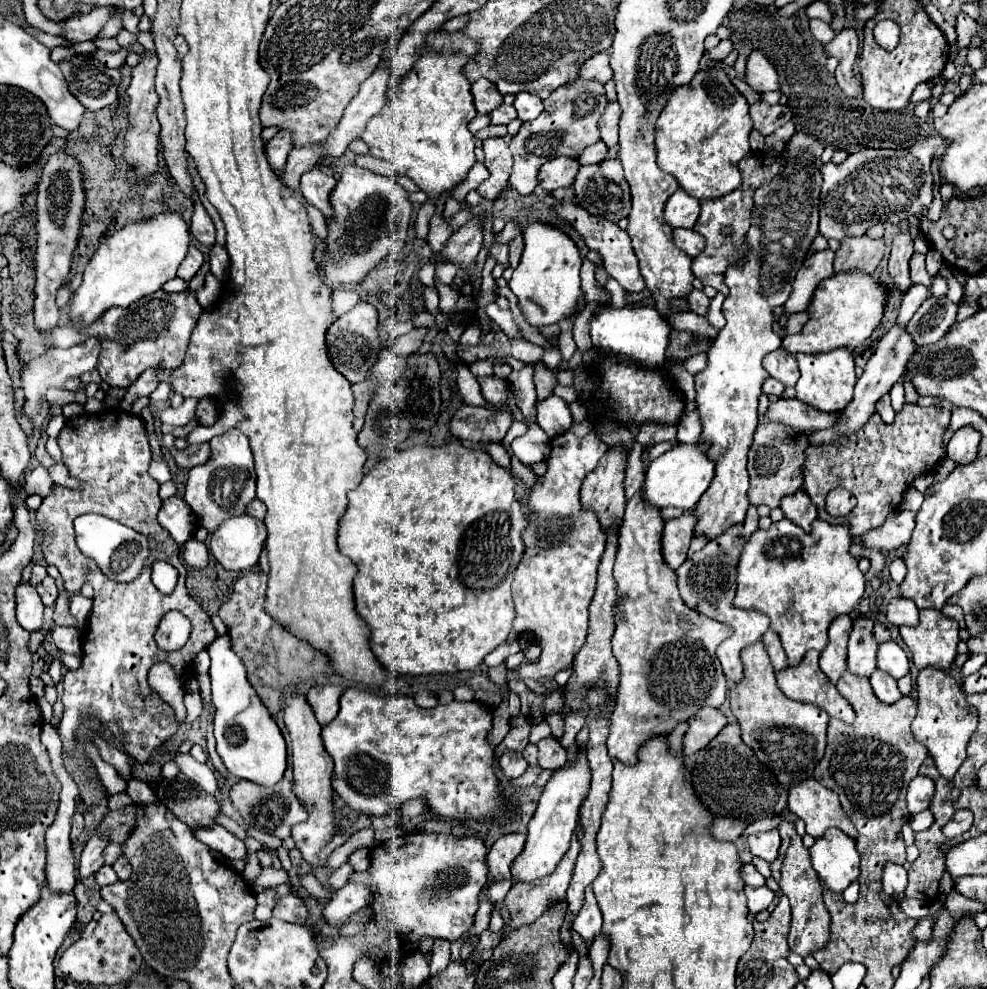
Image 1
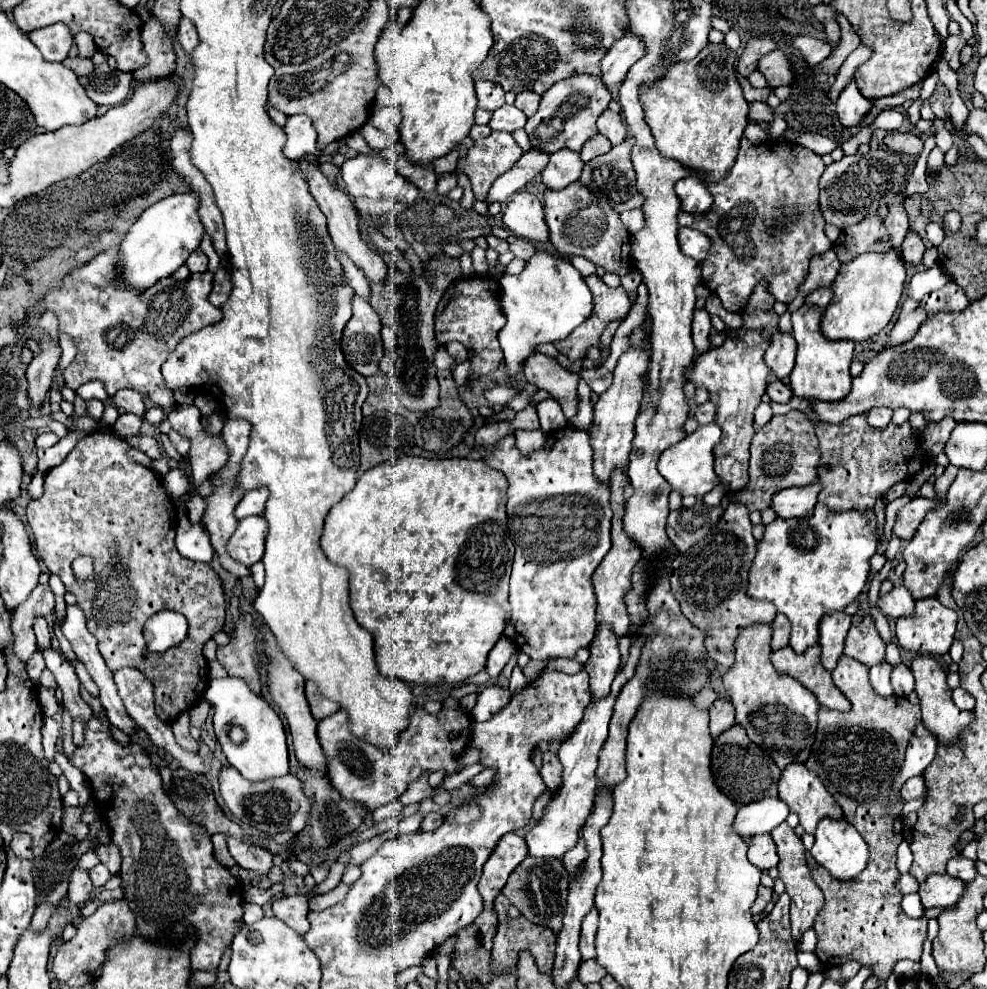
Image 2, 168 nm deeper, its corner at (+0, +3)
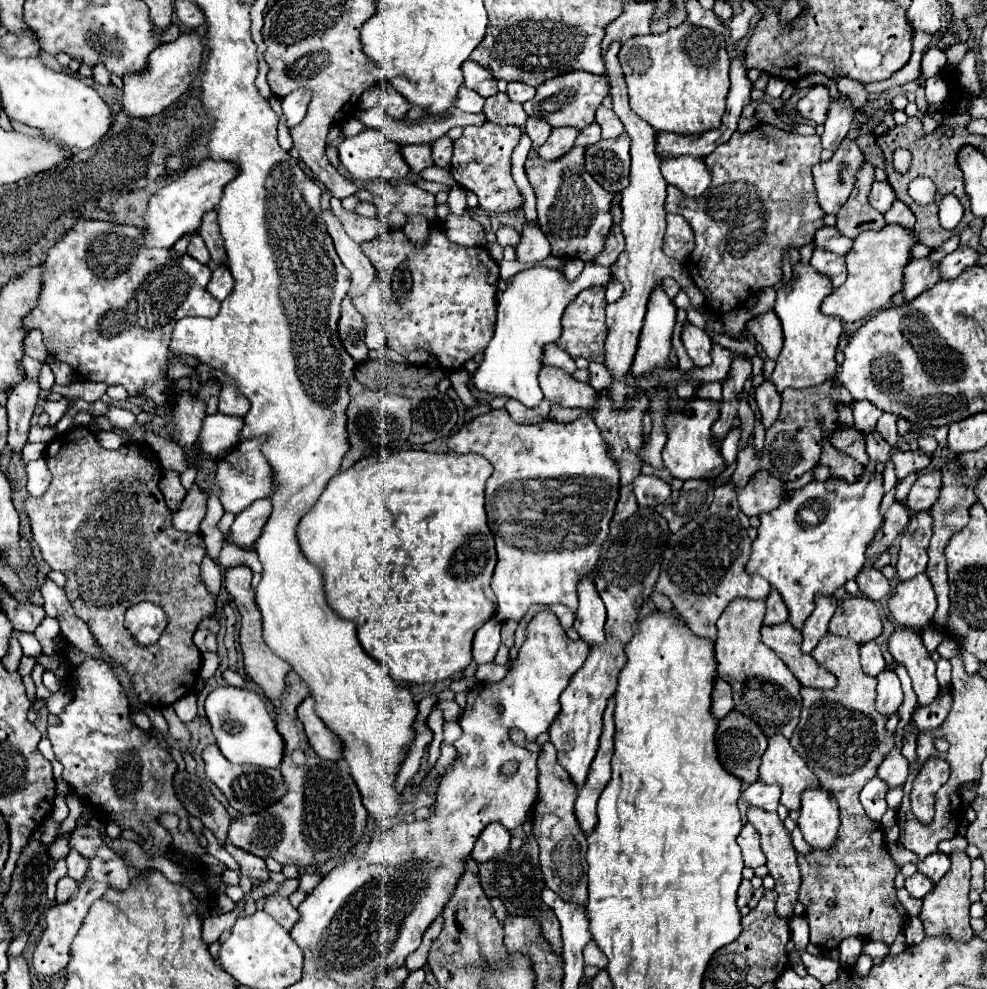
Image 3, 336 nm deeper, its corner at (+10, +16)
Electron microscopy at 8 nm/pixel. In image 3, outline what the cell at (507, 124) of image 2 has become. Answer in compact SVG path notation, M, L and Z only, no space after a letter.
M498 92L490 98L486 98L486 104L484 104L482 112L490 122L500 124L500 126L508 126L508 124L524 126L524 120L528 118L522 104L512 102L508 98L508 94L504 94L504 92Z

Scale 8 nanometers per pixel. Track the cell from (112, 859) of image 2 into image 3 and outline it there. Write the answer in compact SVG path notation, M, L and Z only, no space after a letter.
M82 826L82 828L74 828L68 836L68 846L76 848L84 858L92 856L92 852L96 852L96 848L102 844L100 832L94 830L92 826Z

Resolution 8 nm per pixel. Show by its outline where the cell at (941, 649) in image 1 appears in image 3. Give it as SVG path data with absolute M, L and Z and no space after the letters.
M926 574L898 582L888 596L890 616L906 628L920 630L932 622L936 612L936 596Z

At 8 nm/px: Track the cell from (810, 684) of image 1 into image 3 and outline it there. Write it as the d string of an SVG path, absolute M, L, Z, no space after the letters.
M782 622L776 626L762 626L762 642L776 652L776 656L792 670L796 680L802 686L830 690L836 686L836 678L824 670L810 654L800 650L802 634L792 628L790 622Z

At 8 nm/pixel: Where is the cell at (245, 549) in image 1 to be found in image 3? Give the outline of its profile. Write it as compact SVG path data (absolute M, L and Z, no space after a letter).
M262 498L252 502L244 512L240 512L232 524L232 538L240 546L252 546L260 534L264 524L272 514L270 498Z

